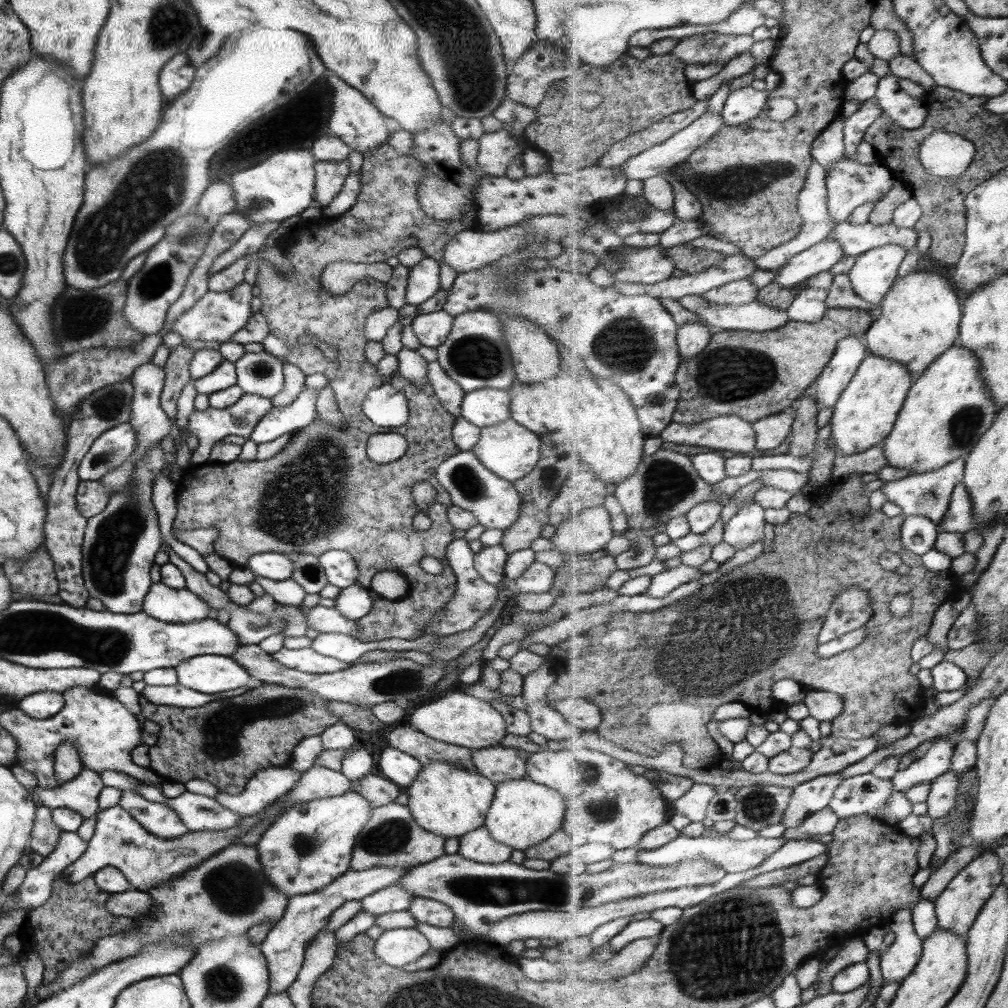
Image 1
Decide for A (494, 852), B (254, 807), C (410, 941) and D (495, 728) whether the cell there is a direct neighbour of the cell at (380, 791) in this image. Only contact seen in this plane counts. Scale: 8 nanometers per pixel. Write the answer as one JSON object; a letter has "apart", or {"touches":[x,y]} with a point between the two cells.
{"A":"apart","B":"apart","C":"apart","D":"apart"}

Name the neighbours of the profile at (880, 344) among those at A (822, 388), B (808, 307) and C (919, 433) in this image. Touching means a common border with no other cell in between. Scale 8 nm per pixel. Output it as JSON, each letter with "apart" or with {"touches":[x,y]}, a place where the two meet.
{"A":{"touches":[866,344]},"B":"apart","C":{"touches":[936,359]}}

